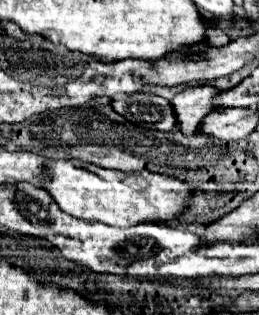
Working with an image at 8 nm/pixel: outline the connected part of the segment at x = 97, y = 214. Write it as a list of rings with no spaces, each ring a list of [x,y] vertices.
[[[48,160],[48,170],[52,172],[52,178],[46,180],[44,186],[66,214],[82,220],[98,220],[108,226],[170,222],[184,214],[184,210],[190,206],[190,196],[194,194],[190,184],[146,170],[130,172],[130,180],[126,180],[126,172],[106,170],[94,164],[84,164],[80,160]]]

